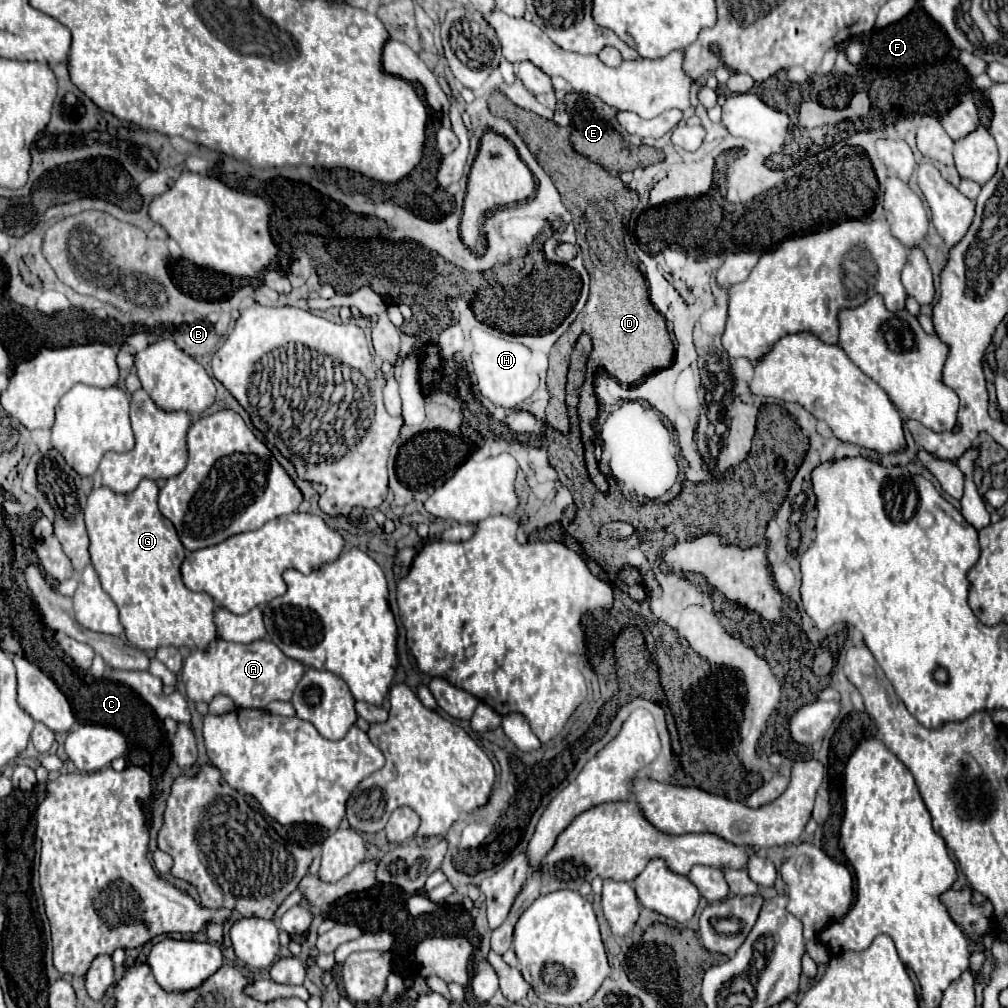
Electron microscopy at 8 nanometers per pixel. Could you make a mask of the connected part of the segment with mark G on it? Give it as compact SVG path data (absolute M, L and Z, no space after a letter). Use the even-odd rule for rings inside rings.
M143 479L133 493L117 495L107 487L93 489L87 497L85 523L89 531L89 553L95 571L99 573L103 589L119 607L121 623L125 627L127 641L141 651L155 651L159 647L189 647L205 651L213 639L217 639L217 627L213 621L215 601L205 593L189 591L181 581L181 563L185 559L185 547L169 519L157 509L157 485L151 479Z

